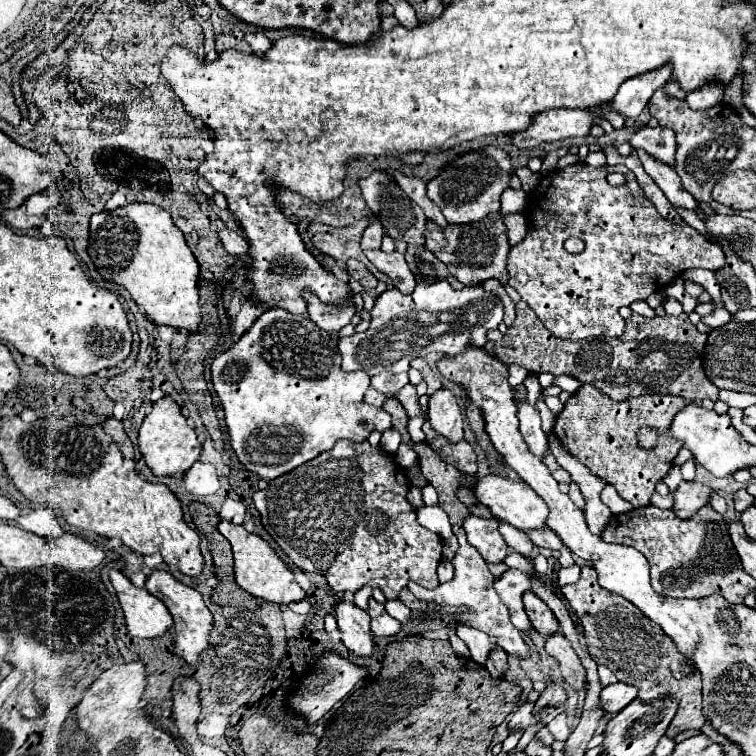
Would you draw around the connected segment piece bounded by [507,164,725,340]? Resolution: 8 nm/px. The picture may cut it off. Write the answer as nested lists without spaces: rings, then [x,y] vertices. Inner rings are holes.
[[[573,164],[545,174],[537,190],[529,194],[525,218],[529,234],[521,244],[513,246],[507,260],[509,286],[513,286],[521,300],[525,300],[535,310],[545,328],[563,340],[621,336],[625,330],[625,322],[619,318],[621,306],[629,306],[635,300],[645,300],[655,290],[663,292],[689,268],[719,270],[725,264],[723,248],[719,248],[717,242],[703,238],[689,226],[667,222],[647,200],[643,188],[637,184],[635,174],[625,166],[593,168],[587,164]],[[609,172],[623,172],[627,182],[623,186],[611,186],[605,178]],[[573,236],[585,242],[585,250],[579,254],[569,254],[563,246],[563,242]]]

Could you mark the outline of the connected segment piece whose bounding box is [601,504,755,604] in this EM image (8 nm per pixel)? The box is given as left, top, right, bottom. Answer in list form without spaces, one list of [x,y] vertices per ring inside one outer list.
[[[653,504],[635,508],[625,514],[611,516],[601,538],[637,548],[651,564],[651,584],[661,596],[673,598],[703,598],[721,594],[731,604],[755,590],[755,580],[743,572],[739,554],[731,544],[727,522],[711,506],[703,506],[693,518],[681,520],[673,508],[661,510]]]

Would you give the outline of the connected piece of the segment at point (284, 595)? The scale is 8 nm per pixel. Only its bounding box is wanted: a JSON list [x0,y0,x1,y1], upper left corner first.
[217,520,305,604]

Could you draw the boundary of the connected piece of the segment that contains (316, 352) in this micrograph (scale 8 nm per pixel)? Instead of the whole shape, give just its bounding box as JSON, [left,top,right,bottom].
[211,308,391,480]

